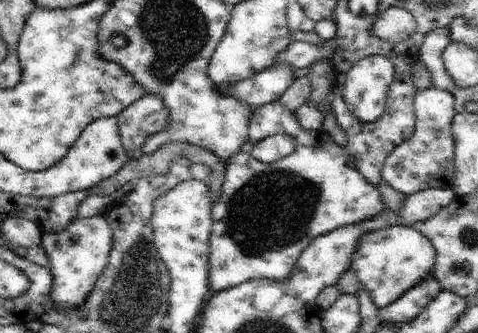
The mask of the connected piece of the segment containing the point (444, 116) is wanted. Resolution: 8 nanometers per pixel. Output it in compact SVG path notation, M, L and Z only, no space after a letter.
M436 86L418 90L414 95L414 113L414 133L386 157L381 179L407 196L434 188L451 189L456 169L455 139L452 137L452 121L457 114L455 97Z

